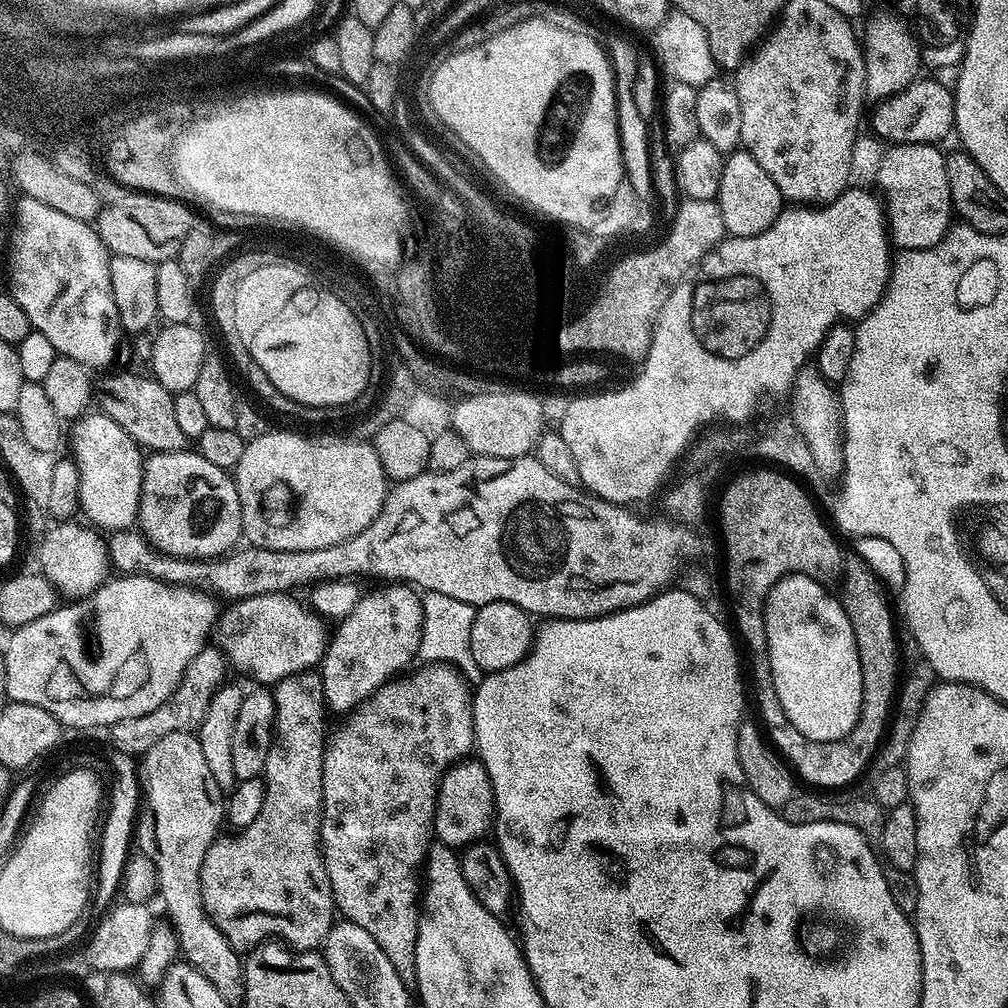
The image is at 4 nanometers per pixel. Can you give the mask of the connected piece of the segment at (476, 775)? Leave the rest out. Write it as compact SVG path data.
M463 760L449 768L439 784L439 794L436 796L433 835L439 843L457 850L481 841L485 837L483 835L495 825L493 784L483 764L478 760L470 761Z

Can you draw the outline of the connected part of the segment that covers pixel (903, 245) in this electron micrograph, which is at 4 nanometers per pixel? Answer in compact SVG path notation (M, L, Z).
M892 144L889 152L876 168L880 183L879 195L886 213L886 227L893 245L900 250L922 250L938 243L954 223L954 209L950 198L950 181L946 178L945 153L934 144Z

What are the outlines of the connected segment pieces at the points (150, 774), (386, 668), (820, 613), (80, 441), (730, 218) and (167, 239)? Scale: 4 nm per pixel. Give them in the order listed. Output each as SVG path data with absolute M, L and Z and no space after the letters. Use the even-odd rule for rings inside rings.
M195 731L191 732L175 732L174 734L166 734L166 738L158 738L158 742L154 742L154 746L150 746L150 750L145 752L142 757L142 796L146 801L146 808L152 811L152 820L148 820L144 824L144 833L139 833L138 840L141 840L142 851L149 856L154 862L154 866L158 870L158 889L159 899L164 899L164 908L168 911L170 923L178 934L178 942L180 943L180 956L189 964L193 964L203 976L210 978L210 986L214 986L214 990L218 990L218 994L222 994L222 998L226 998L229 1006L236 1006L244 999L244 960L241 953L230 946L230 942L222 934L222 930L218 930L218 926L214 926L214 922L208 917L204 910L204 903L200 894L200 871L202 870L202 862L206 858L206 850L210 850L210 846L216 841L217 836L221 835L223 825L226 820L226 793L218 786L218 782L214 782L214 774L210 774L208 763L202 754L202 742L199 735Z
M388 582L376 587L380 588L365 591L354 610L337 623L340 625L331 633L328 649L318 665L325 705L339 714L353 711L382 685L403 673L420 651L424 617L421 593L413 585L403 582Z
M791 572L789 576L784 576L773 586L768 597L764 599L764 647L770 662L770 674L772 675L772 685L778 694L778 702L786 714L788 721L795 726L806 738L814 742L834 742L846 738L854 730L854 726L860 717L862 710L862 698L864 697L864 687L862 686L862 662L858 658L858 642L854 642L854 626L850 626L850 618L846 610L840 605L839 599L835 595L828 593L829 589L823 584L819 584L814 578L803 576L797 572Z
M84 414L72 428L72 453L80 479L80 506L83 519L105 533L123 532L137 523L140 505L142 449L109 416Z
M736 150L725 159L722 182L715 201L722 210L722 222L728 236L757 236L780 217L786 207L784 196L774 186L774 178L754 162L749 152Z
M124 195L128 196L114 201L113 204L105 203L94 221L100 240L108 247L109 253L112 256L142 258L155 265L161 260L179 257L182 242L194 226L193 209L179 200L164 199L158 195Z

